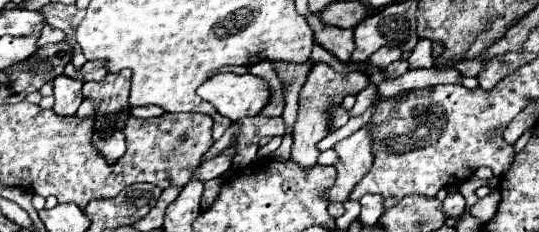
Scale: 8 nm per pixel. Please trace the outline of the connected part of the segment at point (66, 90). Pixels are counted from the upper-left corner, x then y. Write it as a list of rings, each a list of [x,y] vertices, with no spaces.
[[[60,75],[52,81],[54,85],[54,111],[58,115],[74,115],[82,103],[82,79],[70,79],[66,75]]]

